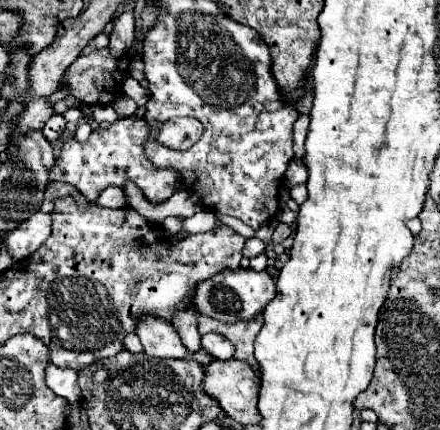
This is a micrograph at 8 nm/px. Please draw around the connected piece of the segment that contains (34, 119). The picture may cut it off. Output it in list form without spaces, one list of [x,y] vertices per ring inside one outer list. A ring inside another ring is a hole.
[[[33,101],[33,105],[27,105],[23,117],[19,119],[19,131],[21,135],[29,135],[31,131],[41,131],[45,127],[45,121],[53,115],[53,107],[45,101]]]

